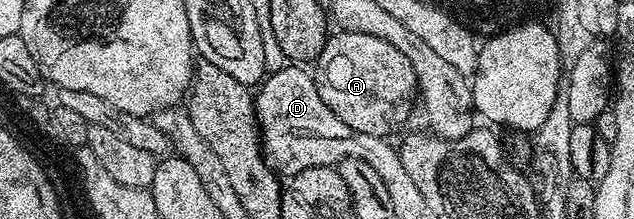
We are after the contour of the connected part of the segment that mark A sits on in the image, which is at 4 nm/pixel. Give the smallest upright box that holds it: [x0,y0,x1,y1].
[313,30,419,137]

